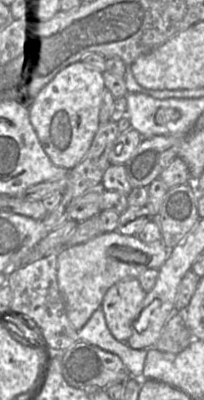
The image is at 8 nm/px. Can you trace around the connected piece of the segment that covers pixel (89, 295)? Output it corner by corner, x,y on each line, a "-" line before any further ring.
116,231
102,232
84,243
58,250
57,281
73,328
78,331
87,323
95,310
102,306
103,298
111,286
124,279
138,278
147,269
159,269
167,257
168,250
162,240
145,243
135,235
124,235

